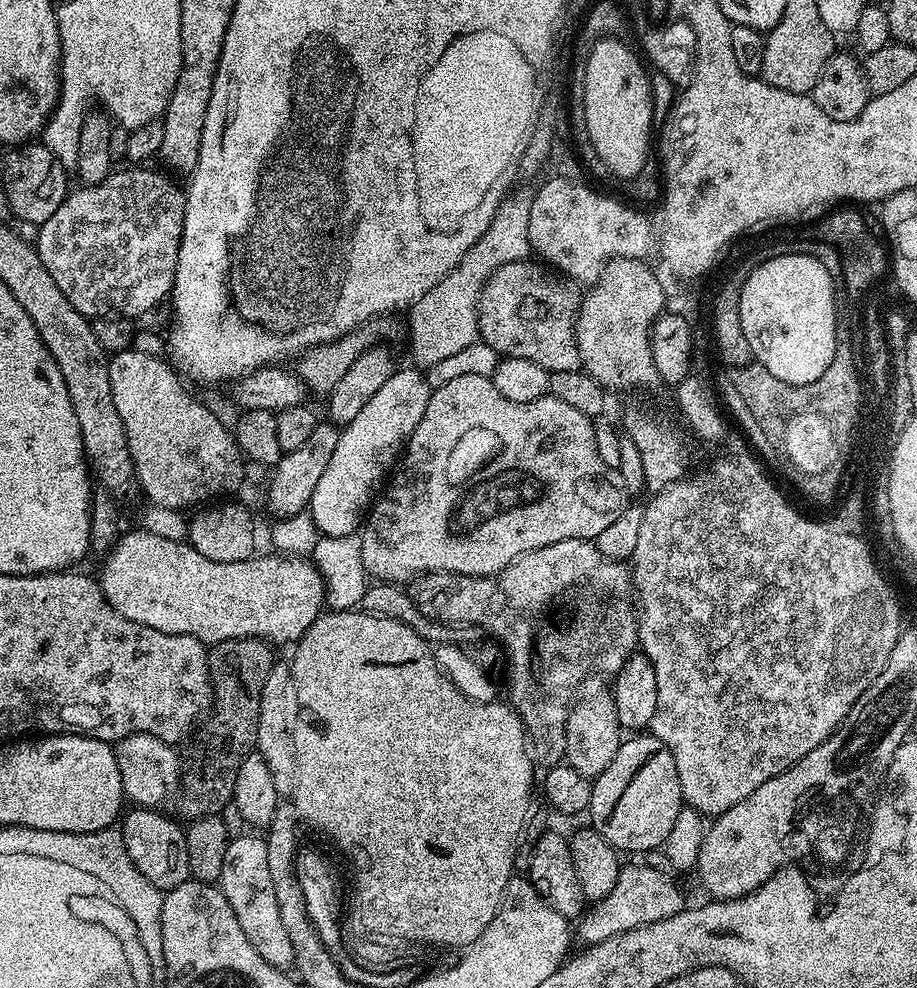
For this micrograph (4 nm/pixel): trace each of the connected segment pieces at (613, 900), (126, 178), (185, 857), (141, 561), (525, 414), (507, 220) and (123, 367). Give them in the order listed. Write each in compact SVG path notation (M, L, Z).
M643 864L623 865L618 874L617 885L610 894L602 900L595 901L591 907L593 909L590 908L589 912L581 917L578 928L579 940L586 946L597 944L606 938L617 936L618 933L624 933L640 925L652 924L683 911L686 901L674 882L671 877L659 874L658 871Z
M142 166L113 171L100 183L73 189L37 229L34 247L62 294L91 320L122 314L134 318L150 311L171 293L185 216L185 193L166 176Z
M139 806L125 811L122 823L119 825L122 838L126 842L126 854L130 854L130 862L138 866L142 878L150 882L161 892L169 892L186 882L192 874L190 870L190 853L186 850L186 831L179 828L168 816L163 816L163 811L155 808L141 808Z
M143 530L125 531L103 557L104 565L100 568L98 583L106 602L110 602L122 618L166 634L193 636L206 646L247 636L256 636L273 645L291 645L299 641L316 617L321 615L325 605L324 579L311 559L287 554L271 555L256 554L249 560L216 562L200 554L184 540L158 538L158 534Z
M466 374L462 378L453 378L451 382L446 382L446 386L433 388L430 402L426 402L426 411L422 413L422 422L414 426L414 434L407 442L398 467L391 473L386 487L379 493L363 521L362 531L359 533L362 540L362 562L365 563L367 575L380 582L408 582L425 572L494 576L517 556L530 550L554 546L554 542L566 542L566 538L595 541L596 536L602 534L602 530L606 530L606 526L610 526L610 522L614 522L614 518L624 512L628 499L629 493L625 491L617 469L606 466L606 462L602 462L602 457L598 455L593 417L573 410L566 402L550 394L534 402L510 402L510 398L498 394L498 386L494 386L491 378Z
M520 192L517 196L509 195L504 203L496 209L496 216L490 222L486 234L470 246L470 250L418 302L414 302L408 316L408 328L412 331L412 360L411 363L421 370L438 366L445 358L459 354L465 346L480 340L478 314L480 313L480 295L486 282L498 270L498 266L506 266L510 262L529 259L532 247L528 241L530 234L530 206L532 196Z
M125 350L109 359L108 369L110 394L114 394L118 418L122 418L126 442L130 446L130 458L136 467L136 483L139 491L148 495L149 505L177 510L195 509L205 502L215 501L215 496L234 491L243 482L246 460L229 425L227 428L202 401L195 400L184 389L184 382L167 359Z

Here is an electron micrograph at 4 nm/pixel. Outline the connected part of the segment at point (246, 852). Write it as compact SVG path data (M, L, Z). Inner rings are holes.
M243 834L229 839L226 846L226 859L222 862L222 874L218 881L220 893L230 902L242 934L250 938L250 946L270 962L270 966L281 970L291 969L294 965L294 946L290 943L290 934L278 911L278 898L274 894L274 881L270 875L270 861L266 850L267 839L260 834Z

